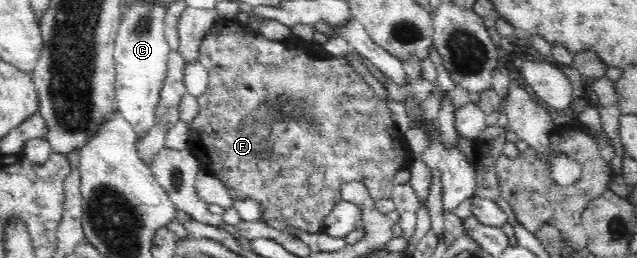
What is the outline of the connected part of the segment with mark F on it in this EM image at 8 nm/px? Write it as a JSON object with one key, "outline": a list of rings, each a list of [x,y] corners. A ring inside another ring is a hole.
{"outline":[[[218,17],[212,26],[206,30],[205,37],[200,45],[199,63],[204,66],[208,73],[208,88],[203,95],[197,96],[199,102],[199,115],[189,123],[189,149],[200,156],[202,166],[221,179],[225,184],[229,195],[233,199],[256,199],[263,205],[264,214],[261,220],[267,225],[285,230],[285,223],[296,225],[308,231],[317,233],[323,231],[325,217],[342,200],[342,185],[349,181],[360,181],[365,184],[373,199],[392,197],[394,190],[394,177],[401,168],[409,168],[412,163],[413,153],[405,140],[399,136],[396,123],[391,119],[391,111],[385,106],[385,102],[379,98],[372,87],[365,82],[361,74],[355,72],[348,63],[346,56],[331,59],[320,58],[310,54],[301,47],[291,47],[285,42],[266,38],[260,33],[247,32],[248,26],[238,20]]]}

